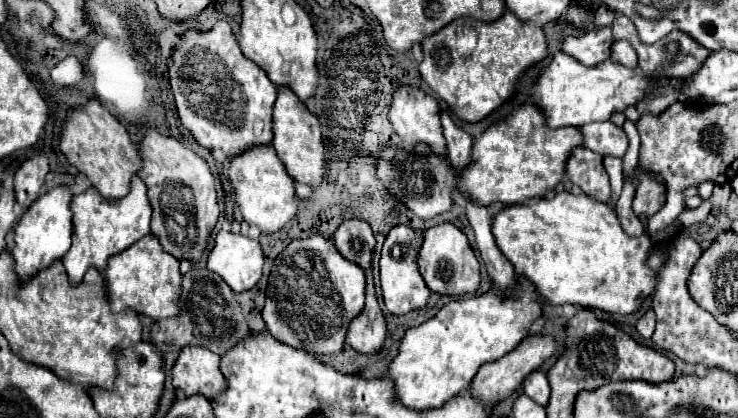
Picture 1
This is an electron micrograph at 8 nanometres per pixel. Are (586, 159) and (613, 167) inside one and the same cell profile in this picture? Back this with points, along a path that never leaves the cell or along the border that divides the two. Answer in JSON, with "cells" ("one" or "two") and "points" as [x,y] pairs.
{"cells":"two","points":[[603,157],[603,163],[606,172],[610,177],[610,184],[612,185],[613,192],[612,198],[609,202]]}

